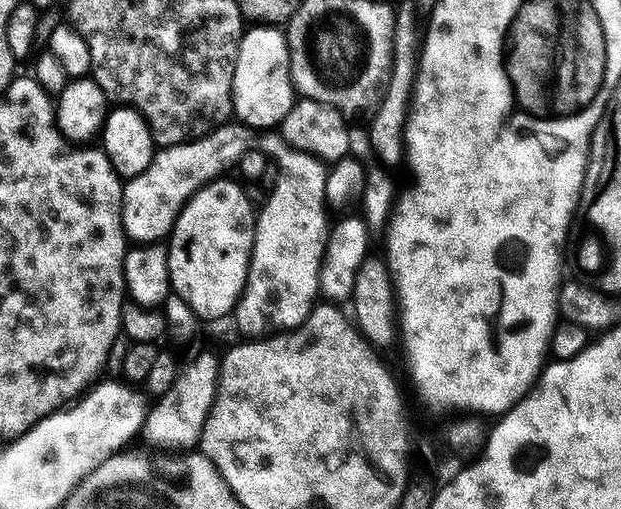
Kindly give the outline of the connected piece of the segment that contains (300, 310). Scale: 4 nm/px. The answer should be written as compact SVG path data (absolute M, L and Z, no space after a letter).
M277 130L258 131L254 140L220 136L190 140L188 144L176 144L170 148L158 147L147 170L124 181L121 221L126 237L137 244L164 241L172 232L181 209L197 193L198 187L218 179L228 164L230 167L247 150L257 148L277 165L275 199L281 204L293 204L297 200L297 208L271 209L269 240L254 239L245 288L235 309L237 328L245 338L260 338L298 328L309 317L318 299L321 259L325 257L325 244L331 231L331 220L325 217L326 165L317 157L288 144Z

